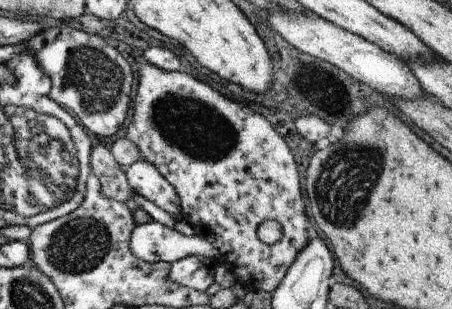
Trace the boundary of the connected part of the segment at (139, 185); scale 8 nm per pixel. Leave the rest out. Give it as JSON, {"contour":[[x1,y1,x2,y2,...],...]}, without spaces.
{"contour":[[138,159,124,168,124,173,133,193,158,206,173,218,179,215,181,207,177,193,151,163]]}

